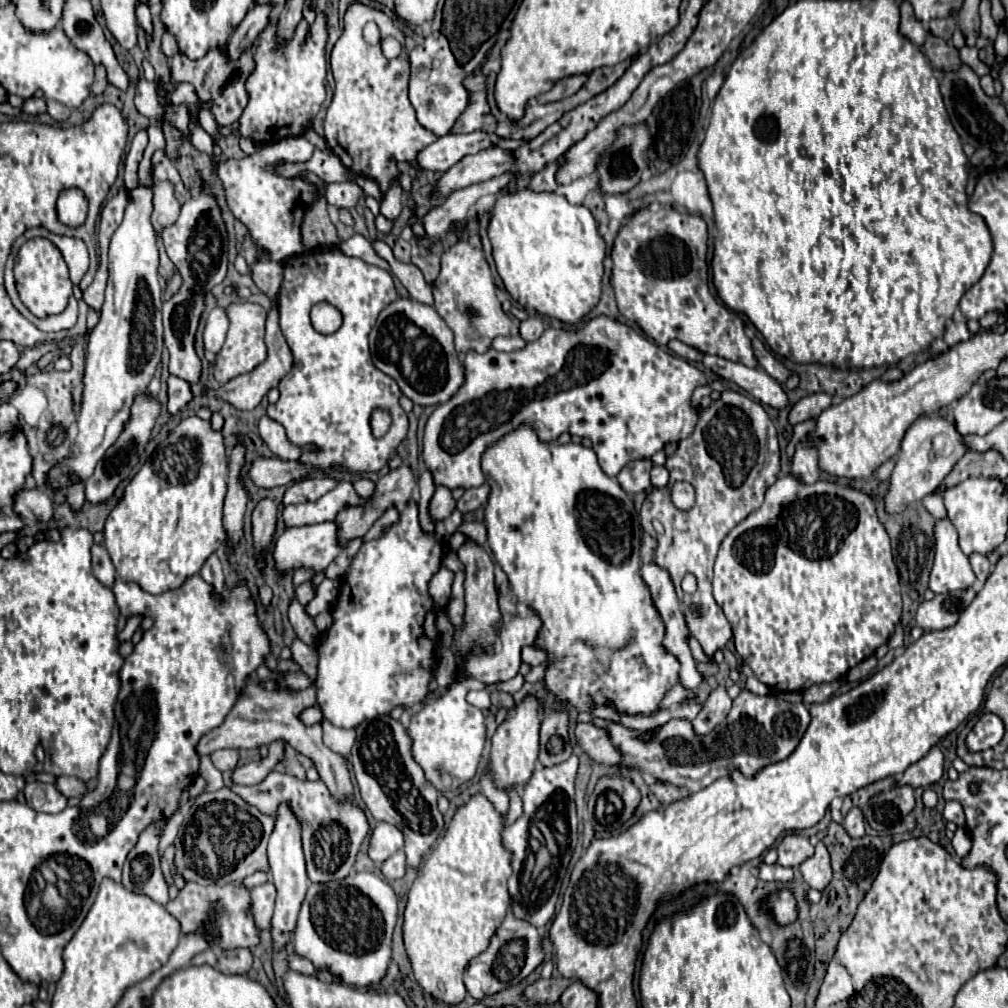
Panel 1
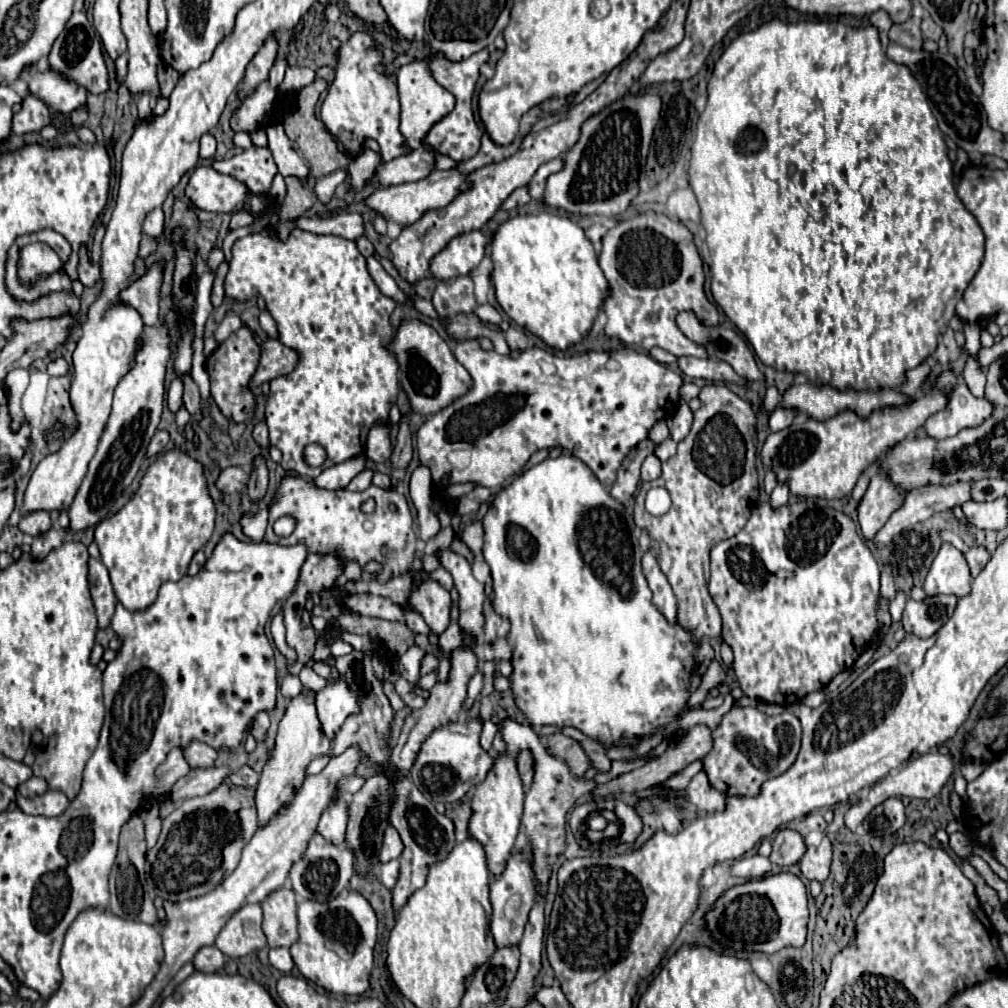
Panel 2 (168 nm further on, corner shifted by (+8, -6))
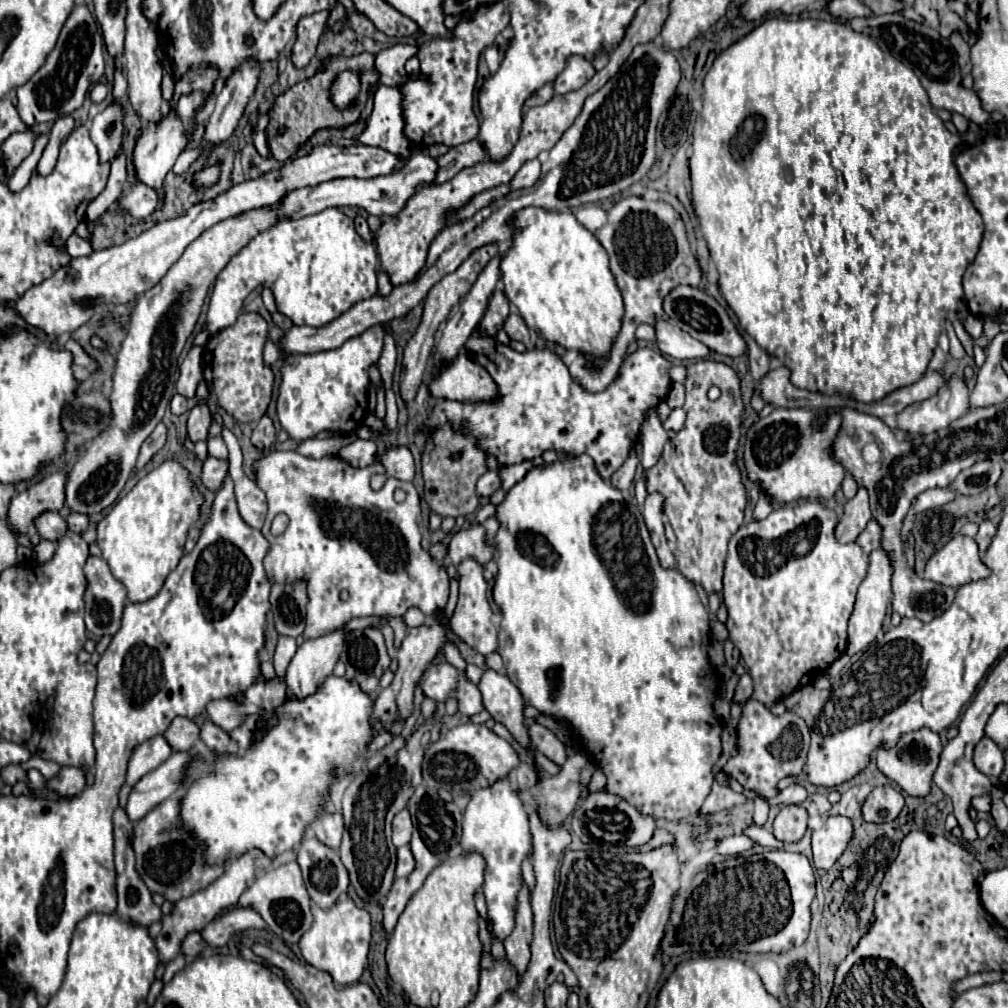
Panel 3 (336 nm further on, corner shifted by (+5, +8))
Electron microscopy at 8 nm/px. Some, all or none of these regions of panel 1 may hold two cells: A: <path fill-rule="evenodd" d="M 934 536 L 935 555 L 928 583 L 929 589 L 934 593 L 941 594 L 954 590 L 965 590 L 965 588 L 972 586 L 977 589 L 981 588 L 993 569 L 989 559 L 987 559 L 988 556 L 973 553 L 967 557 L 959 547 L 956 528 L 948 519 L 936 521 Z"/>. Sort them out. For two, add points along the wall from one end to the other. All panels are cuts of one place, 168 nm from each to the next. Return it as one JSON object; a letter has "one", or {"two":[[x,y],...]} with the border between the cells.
{"A":{"two":[[968,556],[970,568],[975,577],[975,585]]}}

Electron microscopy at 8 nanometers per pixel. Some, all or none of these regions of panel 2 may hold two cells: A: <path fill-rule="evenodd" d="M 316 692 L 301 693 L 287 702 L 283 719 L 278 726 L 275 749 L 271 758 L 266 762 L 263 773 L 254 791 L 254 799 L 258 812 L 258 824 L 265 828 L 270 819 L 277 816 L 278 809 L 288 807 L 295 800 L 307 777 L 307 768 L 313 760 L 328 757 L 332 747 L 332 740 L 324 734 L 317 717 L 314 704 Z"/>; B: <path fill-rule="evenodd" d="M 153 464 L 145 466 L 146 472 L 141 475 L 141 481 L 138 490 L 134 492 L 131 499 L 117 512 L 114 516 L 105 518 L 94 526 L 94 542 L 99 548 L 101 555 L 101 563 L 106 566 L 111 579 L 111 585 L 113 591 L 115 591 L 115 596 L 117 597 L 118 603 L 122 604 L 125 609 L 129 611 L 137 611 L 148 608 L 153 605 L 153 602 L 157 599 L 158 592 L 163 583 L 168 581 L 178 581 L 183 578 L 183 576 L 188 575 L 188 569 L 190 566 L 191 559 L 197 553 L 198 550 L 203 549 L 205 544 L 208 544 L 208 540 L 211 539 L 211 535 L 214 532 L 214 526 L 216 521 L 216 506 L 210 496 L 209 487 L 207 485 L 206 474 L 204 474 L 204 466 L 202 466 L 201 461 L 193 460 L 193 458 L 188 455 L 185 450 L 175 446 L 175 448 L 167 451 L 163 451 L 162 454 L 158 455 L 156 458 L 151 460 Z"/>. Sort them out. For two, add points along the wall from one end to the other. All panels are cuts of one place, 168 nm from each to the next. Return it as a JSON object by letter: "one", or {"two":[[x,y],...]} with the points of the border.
{"A":"one","B":"one"}

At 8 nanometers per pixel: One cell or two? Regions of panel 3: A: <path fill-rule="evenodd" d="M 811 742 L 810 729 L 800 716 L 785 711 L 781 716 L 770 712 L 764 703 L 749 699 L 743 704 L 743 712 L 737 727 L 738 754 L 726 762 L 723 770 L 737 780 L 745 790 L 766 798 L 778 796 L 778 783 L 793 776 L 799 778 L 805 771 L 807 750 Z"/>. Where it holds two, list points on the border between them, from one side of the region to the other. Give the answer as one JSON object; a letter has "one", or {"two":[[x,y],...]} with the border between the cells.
{"A":"one"}

